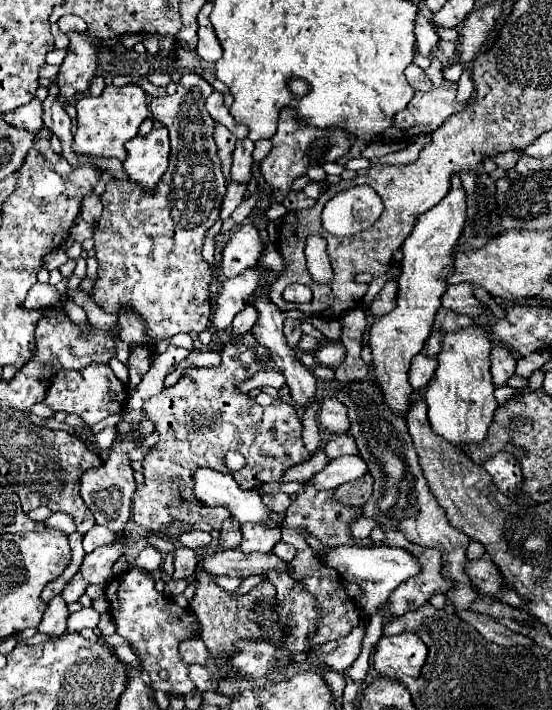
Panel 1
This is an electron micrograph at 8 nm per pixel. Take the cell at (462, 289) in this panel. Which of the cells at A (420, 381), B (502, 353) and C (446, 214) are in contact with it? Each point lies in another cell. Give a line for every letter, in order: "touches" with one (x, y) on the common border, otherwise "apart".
A: apart
B: apart
C: touches (442, 295)

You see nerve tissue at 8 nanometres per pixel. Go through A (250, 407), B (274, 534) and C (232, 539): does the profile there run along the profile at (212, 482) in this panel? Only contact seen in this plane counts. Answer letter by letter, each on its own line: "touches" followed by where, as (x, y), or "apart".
A: touches (195, 494)
B: touches (261, 523)
C: touches (235, 518)

